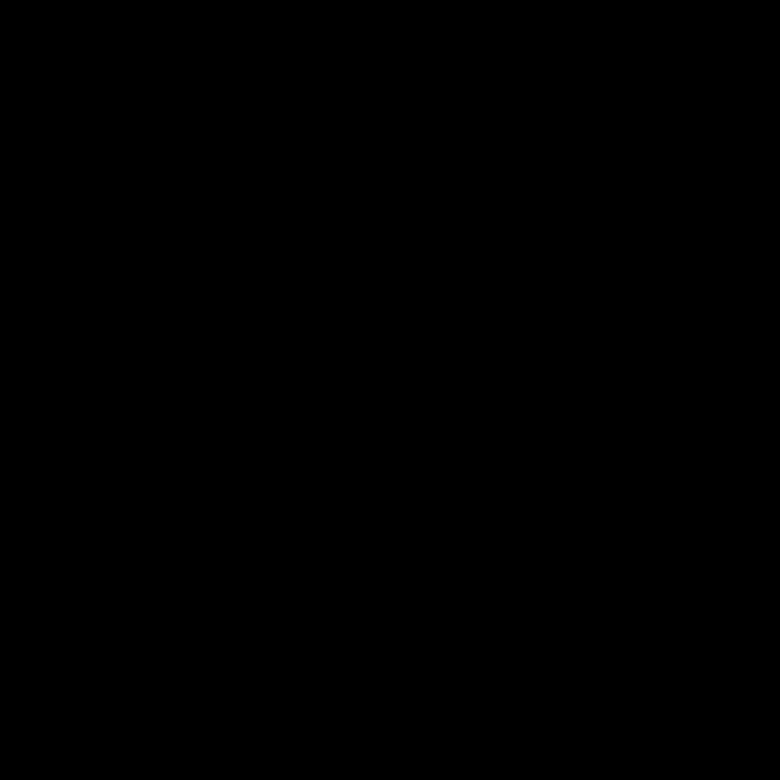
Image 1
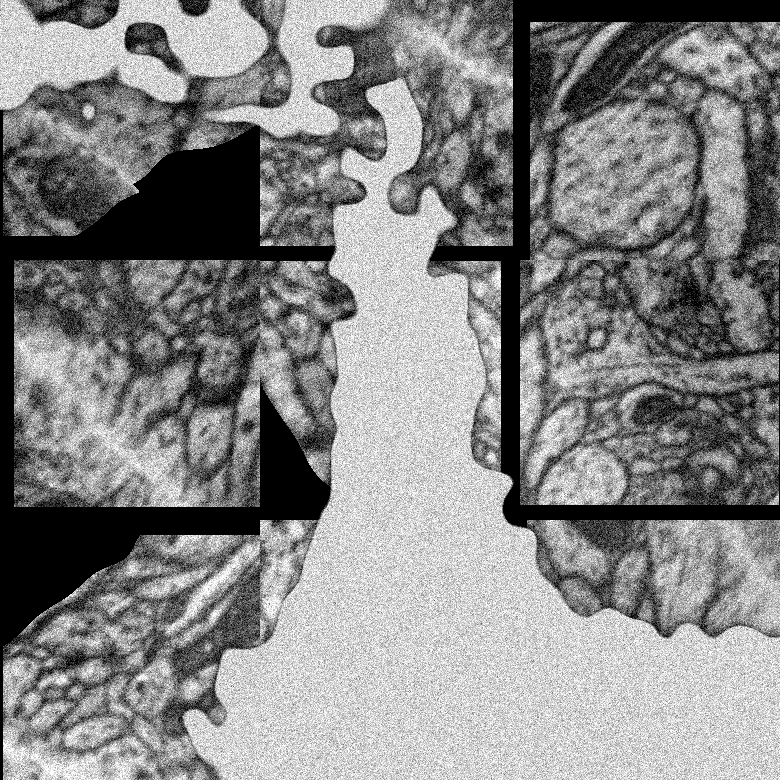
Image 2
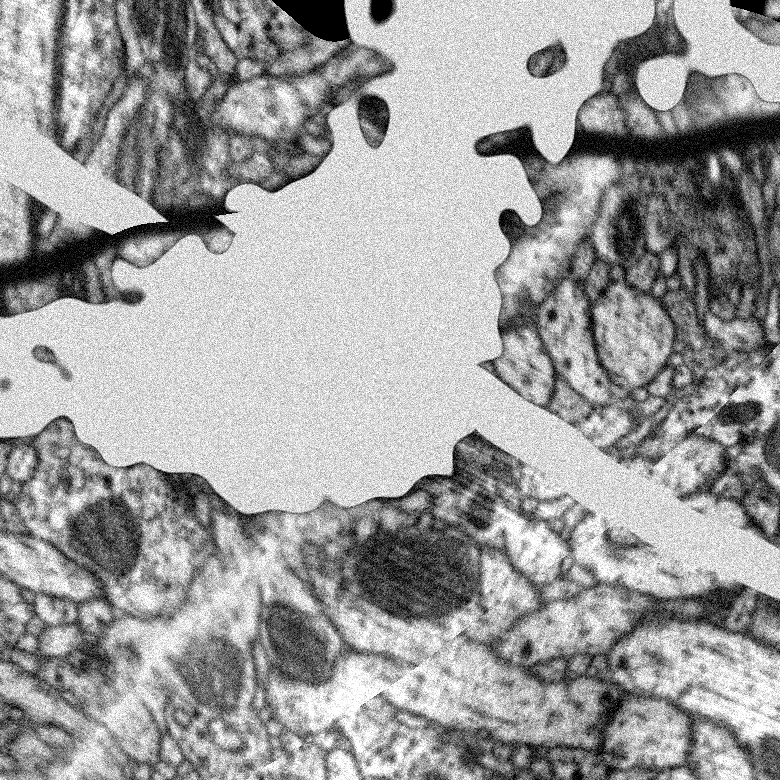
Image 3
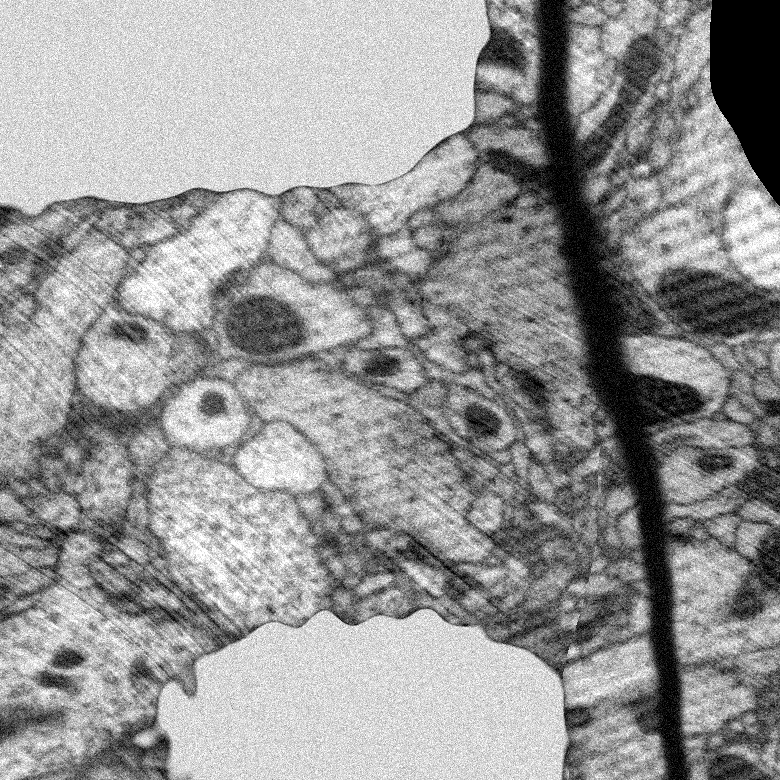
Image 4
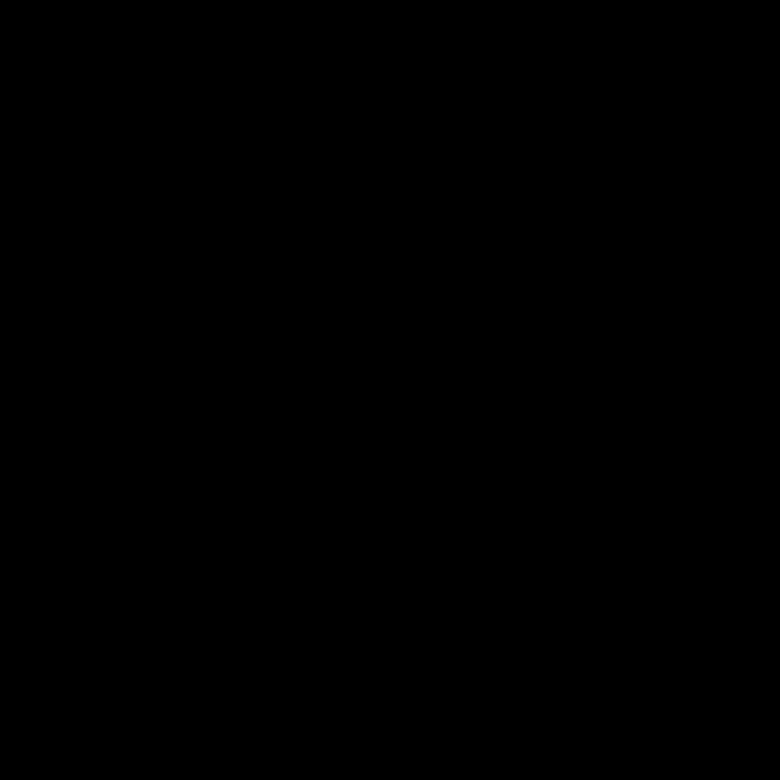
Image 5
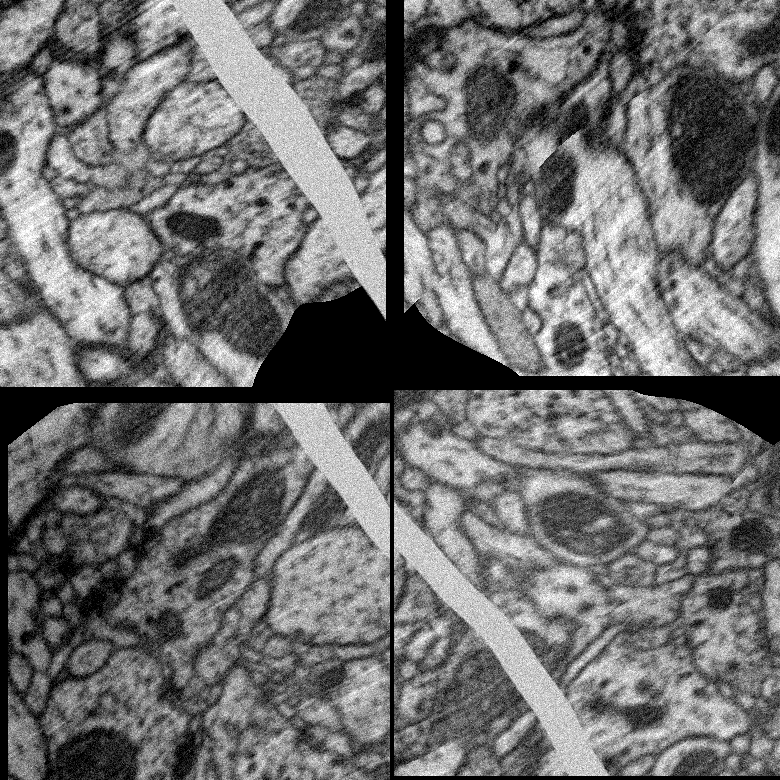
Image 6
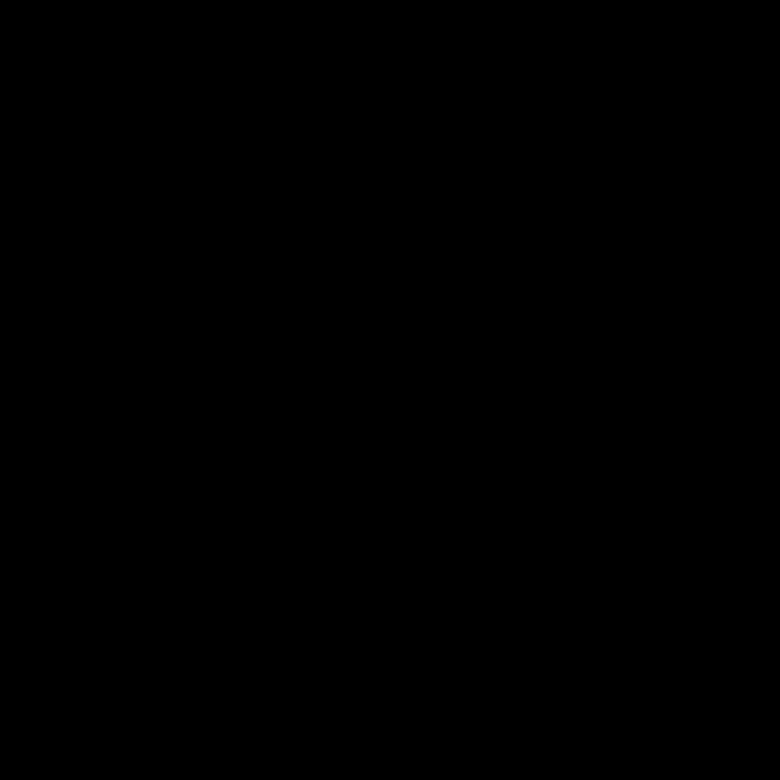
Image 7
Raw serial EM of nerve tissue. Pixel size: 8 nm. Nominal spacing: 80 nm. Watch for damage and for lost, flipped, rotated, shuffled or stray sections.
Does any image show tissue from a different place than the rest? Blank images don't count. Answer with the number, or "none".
4

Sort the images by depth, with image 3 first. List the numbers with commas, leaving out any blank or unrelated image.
3, 6, 2

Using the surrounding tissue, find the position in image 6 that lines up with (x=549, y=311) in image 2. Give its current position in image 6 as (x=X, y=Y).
(x=585, y=666)

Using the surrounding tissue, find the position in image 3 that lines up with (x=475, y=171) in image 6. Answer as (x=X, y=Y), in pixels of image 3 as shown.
(x=229, y=726)

